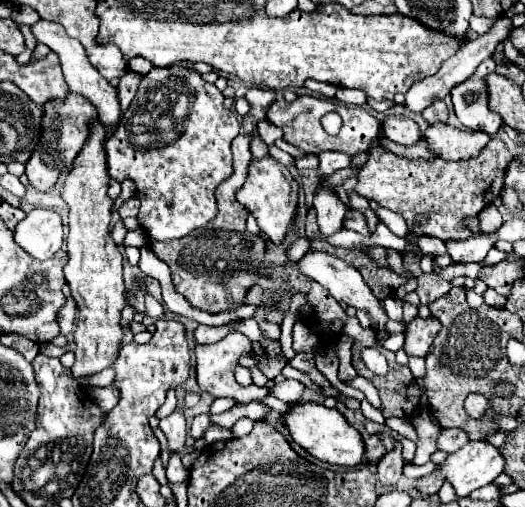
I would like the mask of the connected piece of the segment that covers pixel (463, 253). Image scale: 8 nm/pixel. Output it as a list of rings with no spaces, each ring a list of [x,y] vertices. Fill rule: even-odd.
[[[499,229],[499,231],[493,233],[493,235],[475,235],[475,237],[459,239],[459,241],[449,239],[449,241],[445,241],[447,253],[449,253],[449,257],[451,257],[455,263],[469,263],[469,261],[481,263],[481,261],[487,257],[487,253],[489,253],[489,249],[493,247],[493,243],[495,243],[497,239],[501,239],[501,231],[503,231],[503,229]]]

